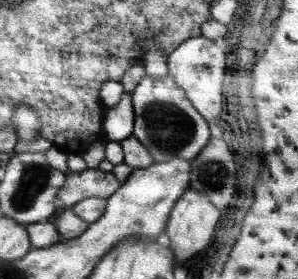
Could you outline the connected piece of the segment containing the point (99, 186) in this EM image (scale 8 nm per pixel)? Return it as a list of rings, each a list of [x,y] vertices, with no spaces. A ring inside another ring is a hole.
[[[87,168],[83,171],[69,172],[65,183],[57,195],[57,208],[67,208],[91,197],[109,198],[122,186],[112,171]]]

